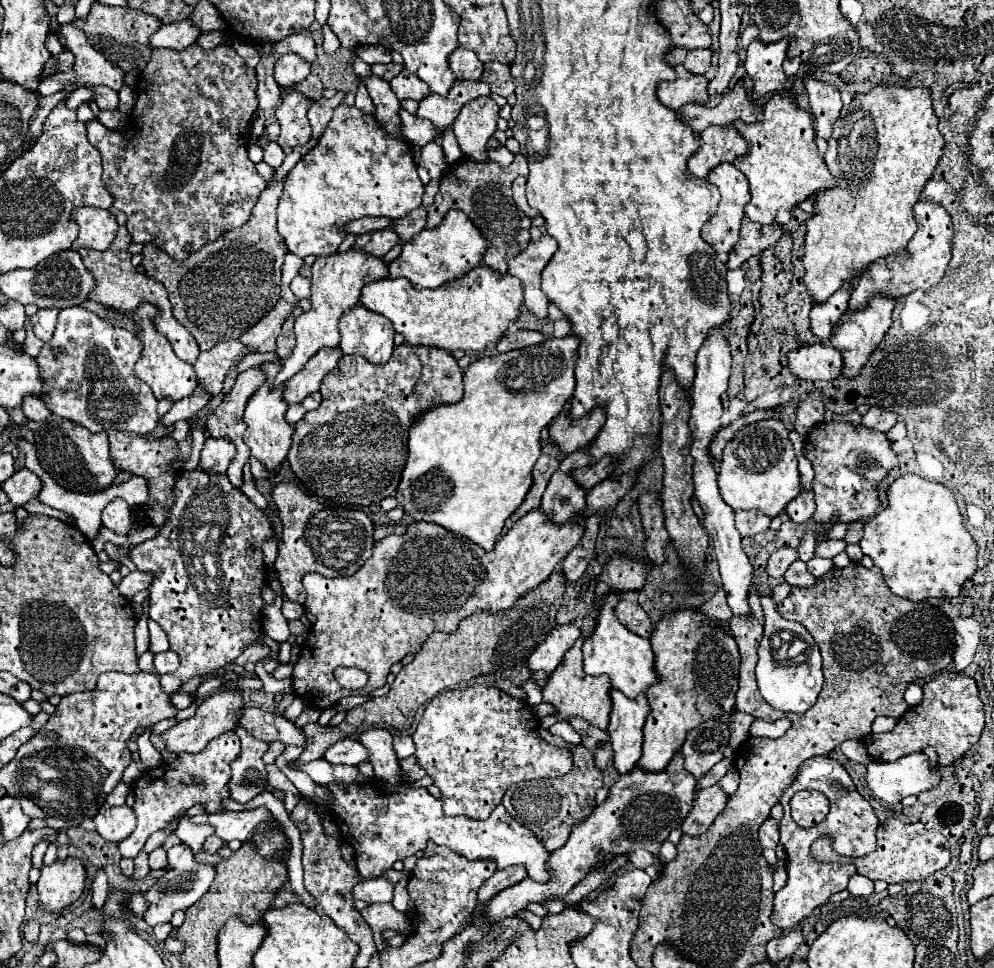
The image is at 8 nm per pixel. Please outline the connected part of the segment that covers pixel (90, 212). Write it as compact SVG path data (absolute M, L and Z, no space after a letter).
M78 207L78 209L74 209L72 219L80 227L80 235L74 241L72 249L88 247L88 249L104 251L110 247L110 243L116 237L116 231L118 231L116 217L106 209Z

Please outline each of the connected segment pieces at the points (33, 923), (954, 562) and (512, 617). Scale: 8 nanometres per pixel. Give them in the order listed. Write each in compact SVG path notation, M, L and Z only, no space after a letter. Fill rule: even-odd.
M30 919L30 921L26 921L24 927L22 927L22 937L34 943L34 941L38 939L38 929L40 929L40 923L38 923L36 919Z
M910 473L890 485L888 507L864 525L860 547L882 569L890 591L910 601L958 597L964 581L978 569L978 547L962 523L954 493L940 483Z
M558 569L538 585L536 589L522 595L508 611L478 611L470 615L468 619L460 621L460 627L456 633L432 633L428 641L422 645L422 649L414 655L414 661L404 665L402 671L396 675L390 693L380 699L370 699L360 707L354 707L346 713L346 719L338 727L322 727L318 723L308 723L304 727L304 733L308 735L308 745L304 753L294 761L288 763L290 767L322 759L324 751L346 737L358 737L362 729L370 727L392 727L396 731L404 731L412 725L412 719L420 705L434 699L444 689L454 689L458 685L494 685L492 679L510 679L518 687L528 679L526 673L520 673L520 667L524 667L524 661L534 651L538 643L544 641L544 637L556 627L556 611L562 603L566 587L566 577Z

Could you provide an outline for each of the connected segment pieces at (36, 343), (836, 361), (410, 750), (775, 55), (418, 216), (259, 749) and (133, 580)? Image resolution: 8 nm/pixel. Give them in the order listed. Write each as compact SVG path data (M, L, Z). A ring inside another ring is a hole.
M26 317L26 323L24 323L24 329L26 329L26 341L24 341L24 345L22 345L22 349L30 355L30 357L38 357L38 353L40 353L40 349L42 349L42 341L40 339L36 339L36 335L34 335L34 331L32 331L32 327L30 327L32 323L30 323L30 317Z
M808 345L788 353L788 367L798 379L832 381L842 373L844 359L832 345Z
M394 735L394 749L396 749L398 759L406 759L406 757L414 755L414 751L416 751L410 735Z
M754 39L746 49L744 67L754 81L754 97L764 97L766 93L782 91L788 81L782 61L786 57L788 39L780 39L780 43L760 43Z
M418 207L416 211L410 211L408 215L404 215L394 223L394 229L402 241L412 239L416 233L420 233L426 227L426 213L428 213L426 207Z
M236 727L236 735L242 741L242 755L232 763L232 779L230 779L230 793L232 799L246 803L264 791L266 783L266 765L262 755L268 749L268 743L254 739L244 731L244 727Z
M136 569L136 571L132 571L128 577L124 577L124 579L122 579L122 583L118 585L118 591L120 591L120 595L124 595L124 597L128 597L128 599L132 599L132 597L134 597L134 593L148 589L148 587L150 587L150 583L152 583L152 575L142 573L142 571L138 571L138 569Z

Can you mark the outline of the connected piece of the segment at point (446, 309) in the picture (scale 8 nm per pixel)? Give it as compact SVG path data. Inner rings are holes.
M482 265L468 275L444 283L438 289L412 289L408 279L382 279L366 285L360 303L374 313L390 319L396 333L406 337L410 345L430 345L446 351L484 351L490 343L496 345L508 325L520 315L524 299L522 283L512 275L500 275Z

